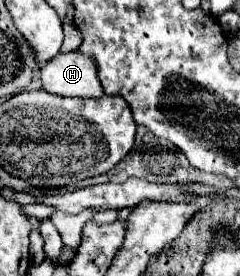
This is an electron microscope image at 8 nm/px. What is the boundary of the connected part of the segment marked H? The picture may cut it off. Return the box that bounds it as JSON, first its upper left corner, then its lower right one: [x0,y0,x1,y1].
[40,50,104,98]

